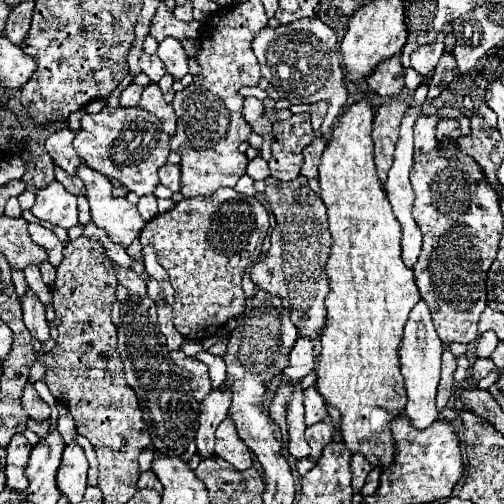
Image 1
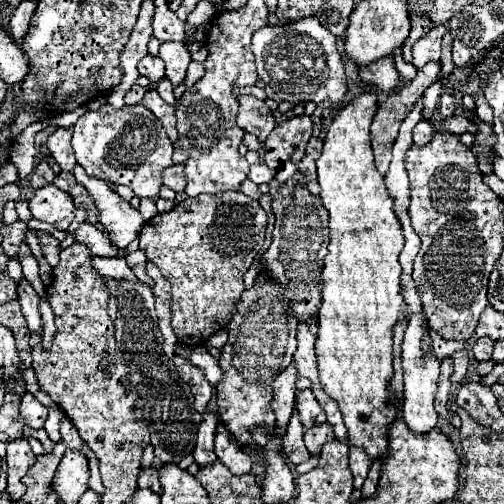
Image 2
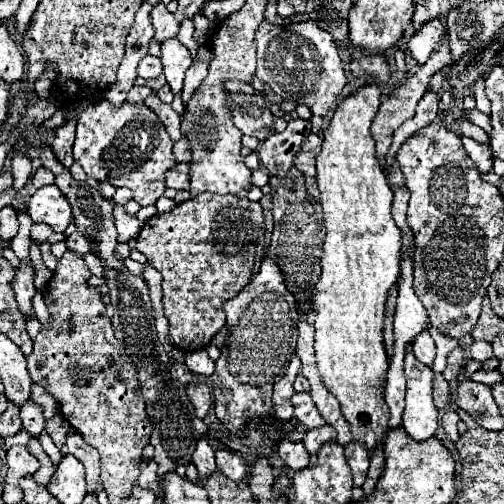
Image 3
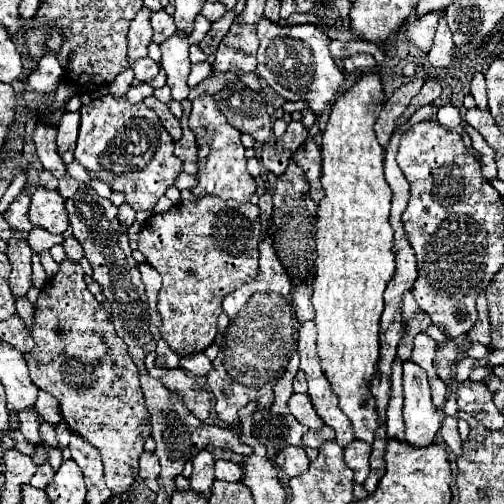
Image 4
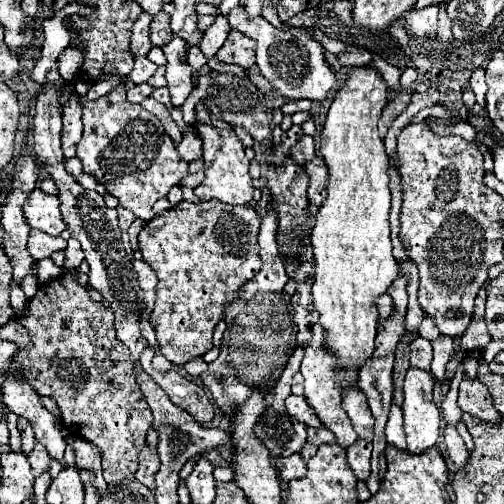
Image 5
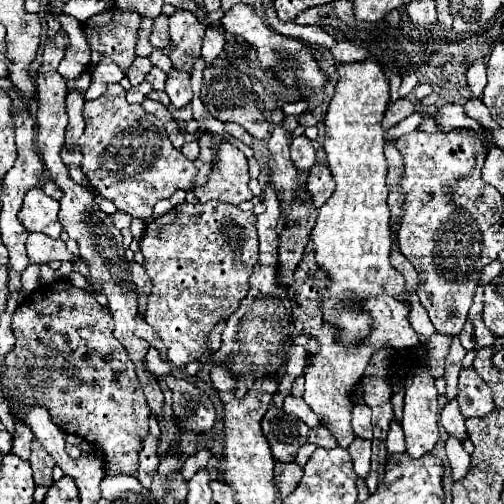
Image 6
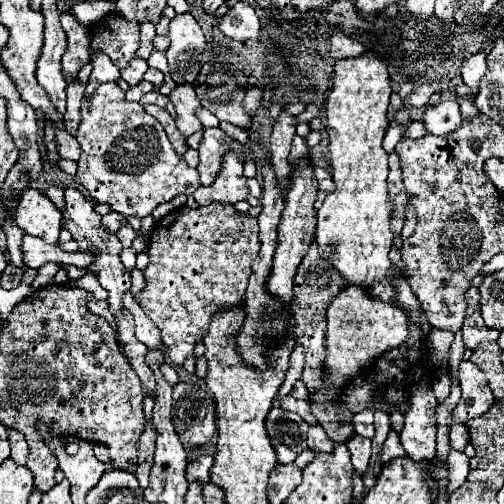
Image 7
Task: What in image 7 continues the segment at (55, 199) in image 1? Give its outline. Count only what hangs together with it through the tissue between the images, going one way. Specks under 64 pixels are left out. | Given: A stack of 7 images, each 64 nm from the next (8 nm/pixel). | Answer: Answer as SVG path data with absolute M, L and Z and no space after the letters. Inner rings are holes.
M28 188L22 192L14 214L16 224L30 236L38 236L48 244L58 242L62 230L62 214L42 192Z

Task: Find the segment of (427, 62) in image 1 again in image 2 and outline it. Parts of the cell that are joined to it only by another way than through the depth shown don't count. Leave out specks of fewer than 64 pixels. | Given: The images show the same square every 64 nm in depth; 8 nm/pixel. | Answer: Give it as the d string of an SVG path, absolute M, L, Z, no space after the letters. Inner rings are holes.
M438 24L438 28L432 28L428 34L424 34L424 38L420 38L412 46L412 56L414 56L412 64L416 68L422 68L430 60L440 60L440 44L442 44L444 32L446 32L446 26Z

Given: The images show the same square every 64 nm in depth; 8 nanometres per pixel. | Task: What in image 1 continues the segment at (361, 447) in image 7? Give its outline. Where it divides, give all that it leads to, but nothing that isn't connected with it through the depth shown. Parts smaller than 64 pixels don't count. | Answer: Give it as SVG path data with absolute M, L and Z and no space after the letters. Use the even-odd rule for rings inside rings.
M356 452L356 454L352 454L350 468L352 468L352 488L354 488L354 492L360 492L368 472L372 470L372 466L368 464L368 460L360 452Z

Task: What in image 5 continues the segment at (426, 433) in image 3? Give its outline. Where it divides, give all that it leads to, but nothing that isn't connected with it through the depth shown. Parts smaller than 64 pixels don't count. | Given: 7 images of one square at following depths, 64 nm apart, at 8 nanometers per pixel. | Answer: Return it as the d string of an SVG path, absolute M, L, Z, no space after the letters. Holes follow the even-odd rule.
M410 368L404 380L404 430L408 452L422 454L440 438L440 410L432 398L434 380L426 370Z

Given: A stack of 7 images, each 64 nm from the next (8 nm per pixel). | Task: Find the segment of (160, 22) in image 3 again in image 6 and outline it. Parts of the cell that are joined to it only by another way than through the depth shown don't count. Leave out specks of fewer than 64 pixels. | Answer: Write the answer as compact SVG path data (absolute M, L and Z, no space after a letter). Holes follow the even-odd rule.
M160 14L154 20L154 30L152 30L150 42L156 48L166 48L170 44L170 36L168 36L168 16L166 14Z

